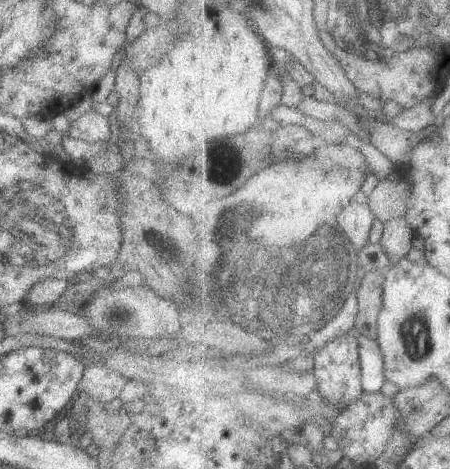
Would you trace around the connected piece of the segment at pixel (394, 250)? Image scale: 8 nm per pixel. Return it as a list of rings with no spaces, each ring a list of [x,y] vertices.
[[[400,218],[385,221],[384,223],[385,235],[382,246],[388,250],[390,260],[392,260],[391,264],[408,258],[408,254],[412,252],[412,248],[420,245],[420,242],[414,238],[414,230],[408,224],[408,220]]]

